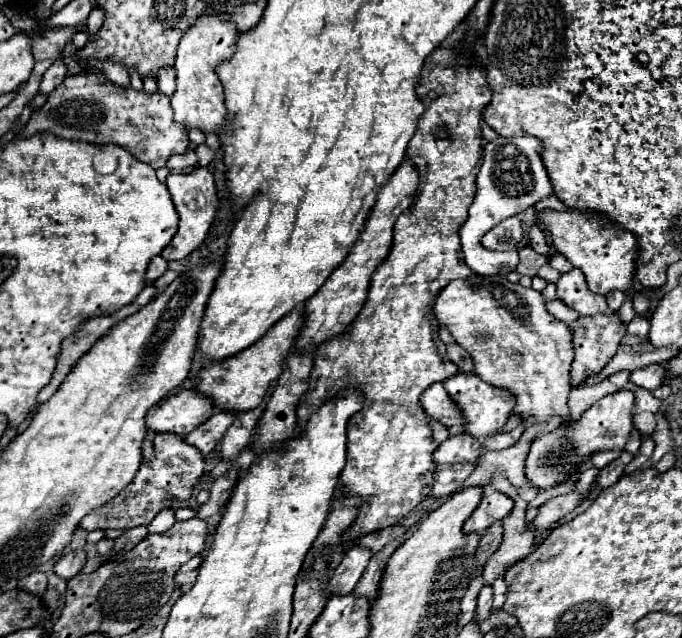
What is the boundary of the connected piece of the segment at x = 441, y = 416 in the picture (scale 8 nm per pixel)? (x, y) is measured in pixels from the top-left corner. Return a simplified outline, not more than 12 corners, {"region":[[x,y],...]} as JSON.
{"region":[[442,382],[428,386],[420,398],[424,412],[444,426],[460,426],[460,410]]}

